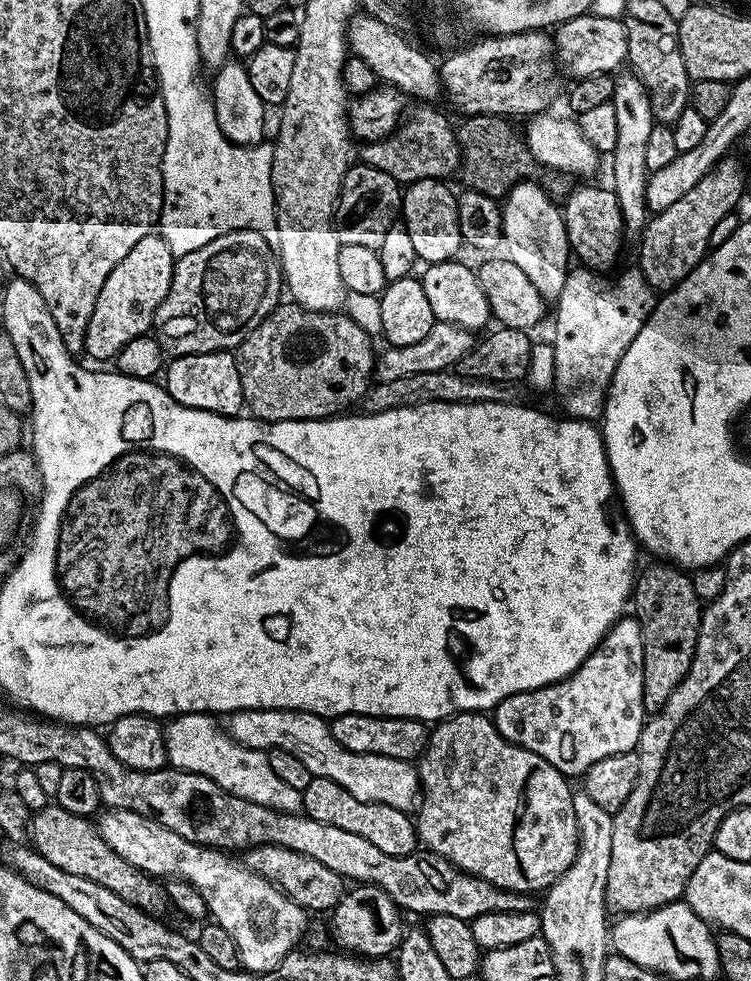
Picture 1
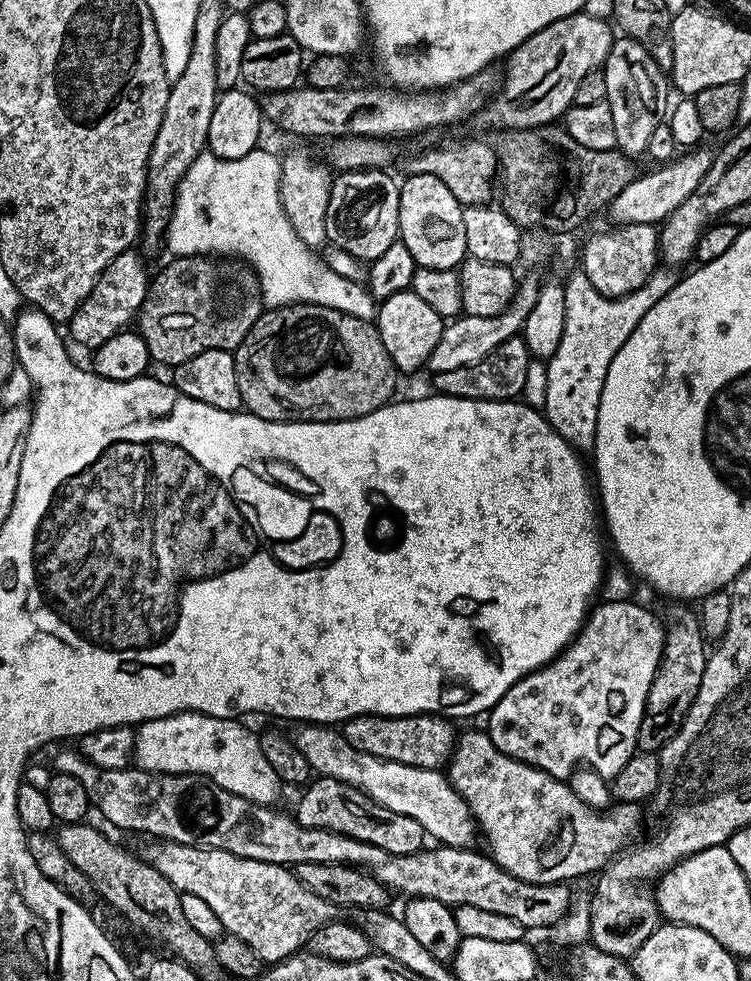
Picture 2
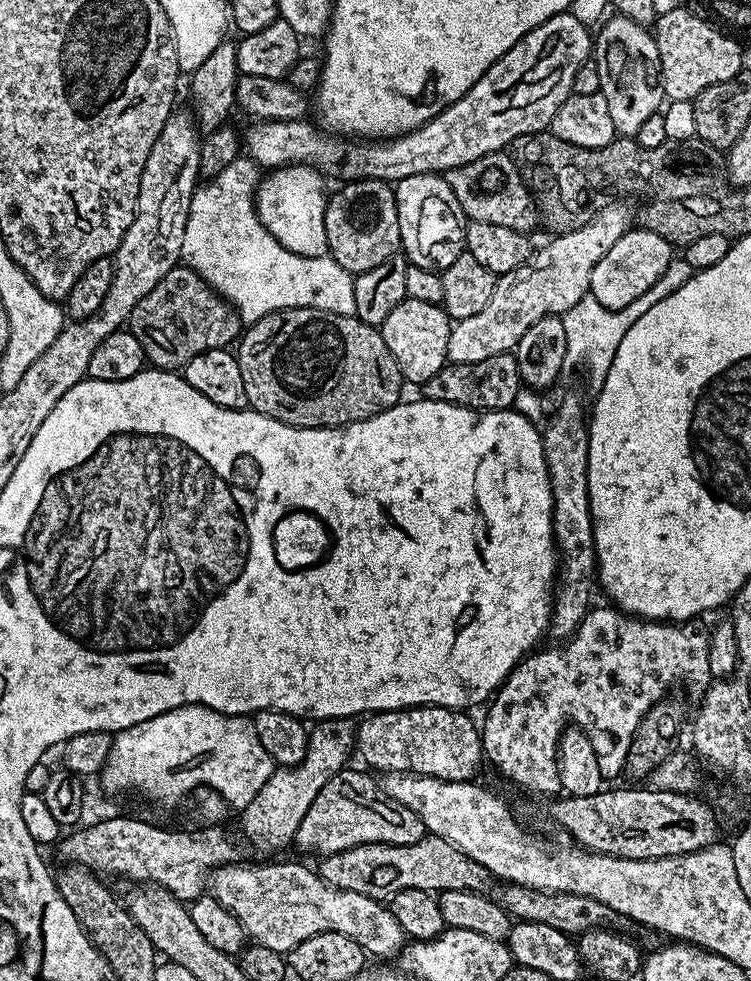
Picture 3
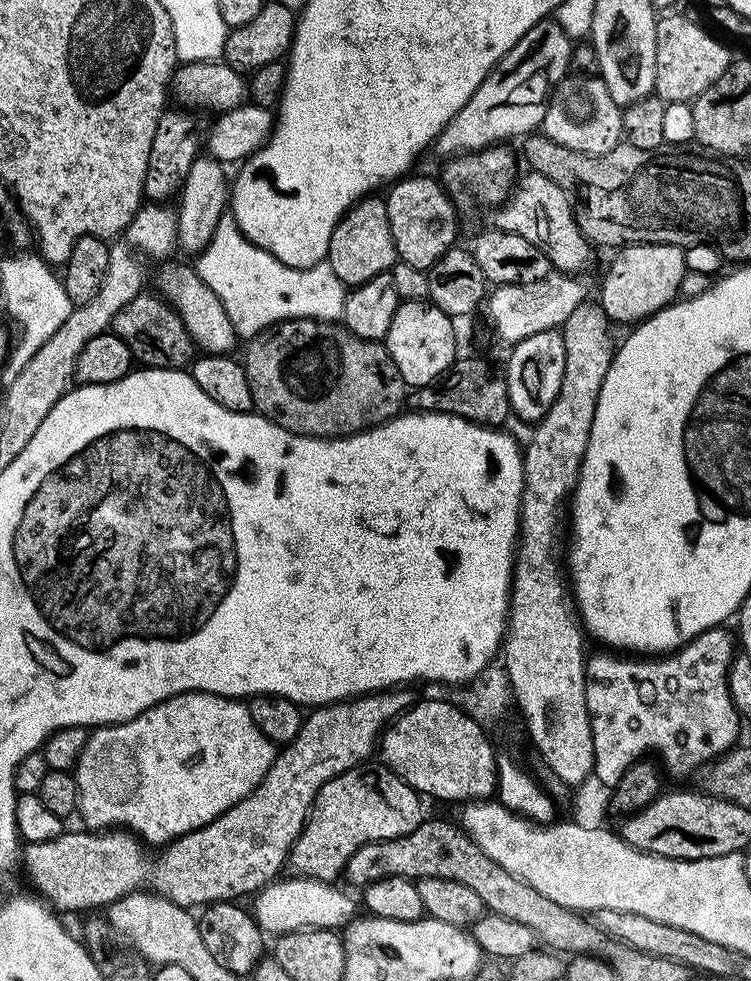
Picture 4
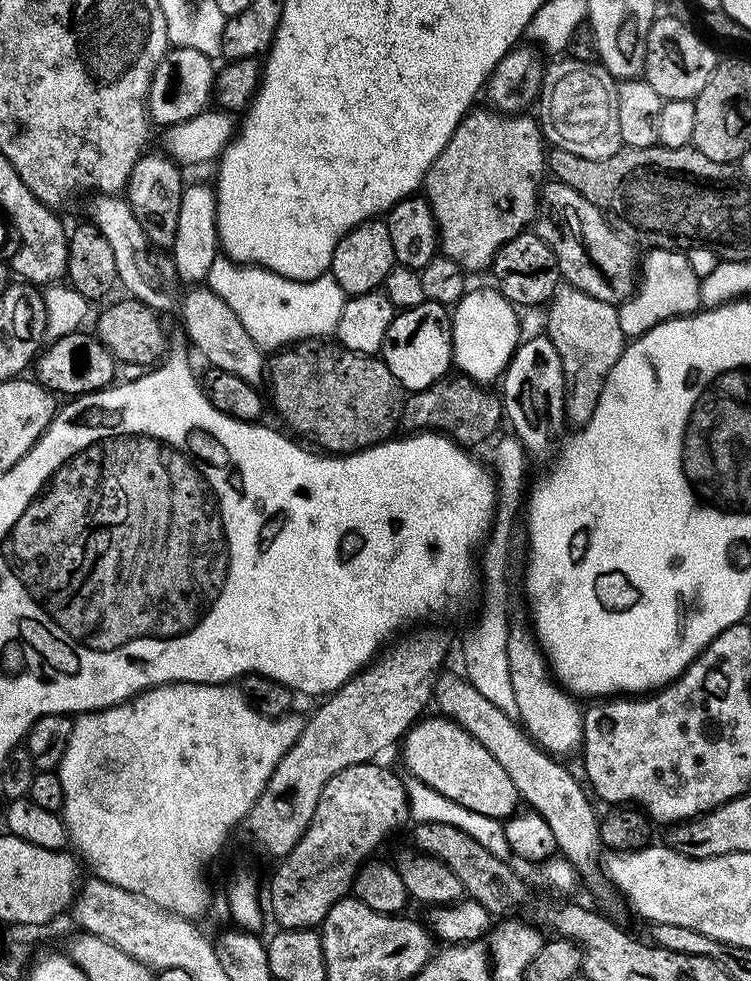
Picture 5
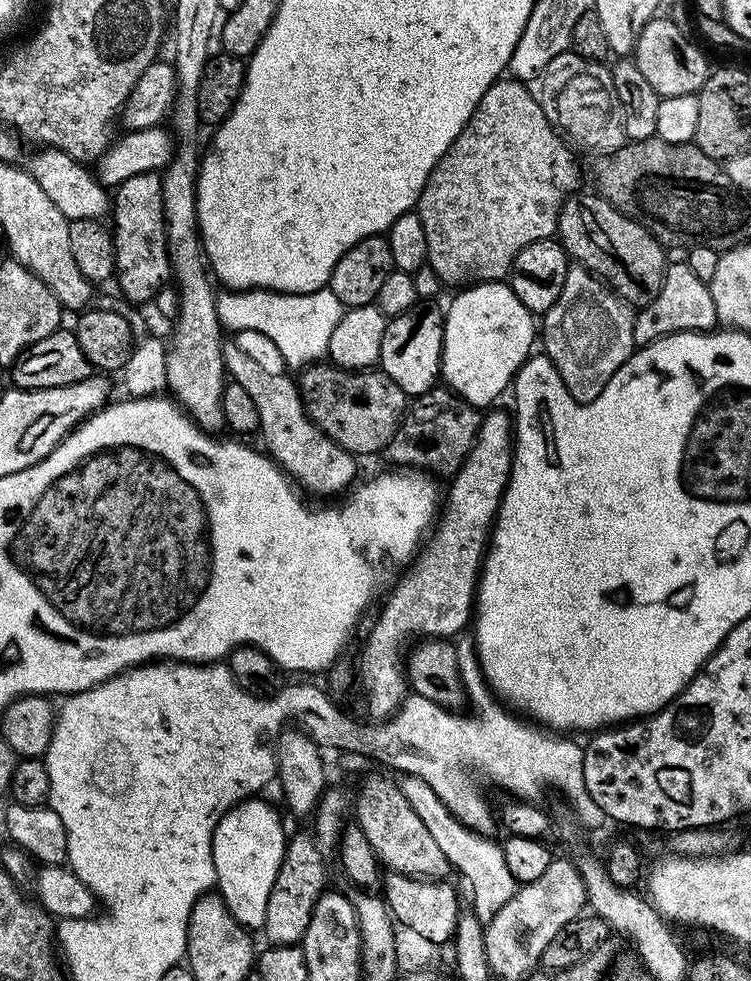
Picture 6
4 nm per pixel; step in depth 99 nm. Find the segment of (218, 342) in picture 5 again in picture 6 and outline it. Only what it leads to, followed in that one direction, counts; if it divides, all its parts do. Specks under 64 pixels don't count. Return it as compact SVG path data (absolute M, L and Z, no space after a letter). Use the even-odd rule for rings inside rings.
M232 342L225 343L224 346L224 371L230 377L231 383L243 386L249 392L250 398L254 398L254 406L258 406L260 419L259 435L264 436L263 447L267 455L271 456L301 489L309 488L320 496L332 496L343 488L348 490L353 487L357 479L357 457L342 450L342 446L334 443L308 417L297 381L293 377L291 380L288 376L271 376L250 353L243 352Z

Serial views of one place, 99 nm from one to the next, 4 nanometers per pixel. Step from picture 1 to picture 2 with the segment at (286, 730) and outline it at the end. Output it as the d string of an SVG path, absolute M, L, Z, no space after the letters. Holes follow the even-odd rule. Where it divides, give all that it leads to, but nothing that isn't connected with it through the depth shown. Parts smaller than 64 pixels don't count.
M304 724L300 733L295 733L294 739L298 750L302 750L302 758L312 767L313 773L329 776L338 782L346 782L366 793L374 802L386 806L386 810L394 810L394 814L406 814L406 818L414 818L418 826L424 828L433 841L449 848L466 848L473 842L472 835L477 835L478 828L472 818L472 811L458 793L452 789L452 783L443 771L434 768L406 766L402 762L390 762L378 758L374 754L362 754L362 750L354 750L350 742L346 742L343 731L322 724Z

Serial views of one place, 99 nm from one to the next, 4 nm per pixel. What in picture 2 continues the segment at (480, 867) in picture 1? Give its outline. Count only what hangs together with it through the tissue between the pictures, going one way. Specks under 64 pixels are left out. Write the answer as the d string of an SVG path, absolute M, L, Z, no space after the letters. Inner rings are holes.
M487 731L480 732L463 732L459 733L456 747L452 750L452 755L446 765L446 775L452 789L468 803L468 808L472 811L473 821L478 825L479 831L484 832L484 840L488 843L487 851L490 853L492 860L502 870L506 870L514 878L522 878L522 882L534 882L535 884L563 884L565 882L573 882L579 876L591 877L593 874L599 873L604 865L609 864L616 859L621 852L625 851L637 839L636 835L640 832L640 804L622 804L613 803L607 810L597 810L586 806L586 802L582 802L582 798L578 798L578 794L574 794L574 790L567 782L555 780L550 774L546 774L542 770L538 770L534 766L530 766L521 760L510 758L506 754L502 754L498 750L498 746L494 746L494 742L490 742Z

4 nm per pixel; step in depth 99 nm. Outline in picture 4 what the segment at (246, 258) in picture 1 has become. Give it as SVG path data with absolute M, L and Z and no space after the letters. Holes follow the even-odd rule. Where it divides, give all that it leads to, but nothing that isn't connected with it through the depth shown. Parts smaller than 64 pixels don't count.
M148 290L141 292L130 302L126 302L122 310L118 310L118 314L112 319L111 331L122 338L126 346L130 346L133 357L141 365L153 370L183 369L194 356L192 338L180 315L163 296Z

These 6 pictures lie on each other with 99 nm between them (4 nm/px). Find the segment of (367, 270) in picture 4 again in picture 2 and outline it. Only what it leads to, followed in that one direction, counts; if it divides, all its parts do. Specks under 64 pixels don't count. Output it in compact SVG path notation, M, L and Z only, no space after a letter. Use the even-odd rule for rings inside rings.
M371 168L341 172L332 181L330 202L326 206L327 243L346 250L358 261L371 262L383 254L400 235L398 202L400 184L387 171Z

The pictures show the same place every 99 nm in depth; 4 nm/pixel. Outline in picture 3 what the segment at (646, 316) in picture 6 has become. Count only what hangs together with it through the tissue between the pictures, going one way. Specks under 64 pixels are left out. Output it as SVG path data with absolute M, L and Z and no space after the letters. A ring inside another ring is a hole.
M642 226L633 227L610 250L598 266L594 266L594 274L590 274L590 286L588 291L597 299L602 306L612 311L622 310L623 307L629 306L636 298L639 298L650 290L660 278L674 259L674 245L666 242L658 234L646 230Z

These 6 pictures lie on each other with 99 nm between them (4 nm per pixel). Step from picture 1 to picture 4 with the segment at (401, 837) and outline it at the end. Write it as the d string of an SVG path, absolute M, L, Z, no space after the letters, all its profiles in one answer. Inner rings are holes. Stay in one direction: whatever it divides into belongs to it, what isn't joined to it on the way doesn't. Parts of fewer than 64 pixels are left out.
M368 762L359 768L346 770L330 778L330 782L326 782L318 790L312 809L308 811L308 820L288 854L288 864L293 868L291 870L293 873L306 876L309 880L339 881L350 858L359 848L379 840L393 840L410 834L410 830L418 830L420 823L426 819L425 801L420 793L415 792L402 778L398 778L398 774L385 768L383 763L372 763Z

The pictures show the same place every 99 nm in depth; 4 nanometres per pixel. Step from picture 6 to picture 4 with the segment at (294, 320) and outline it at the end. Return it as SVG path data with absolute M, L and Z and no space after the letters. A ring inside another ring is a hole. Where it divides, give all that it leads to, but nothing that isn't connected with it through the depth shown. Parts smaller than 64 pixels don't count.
M225 214L213 232L213 238L202 252L195 257L196 273L218 294L222 306L226 306L226 314L230 314L230 322L234 322L237 337L251 338L257 336L264 328L283 320L310 318L311 320L339 321L344 315L344 297L346 286L330 270L326 262L313 263L311 268L291 268L278 258L274 258L266 250L262 250L254 242L250 242L240 233L231 215Z

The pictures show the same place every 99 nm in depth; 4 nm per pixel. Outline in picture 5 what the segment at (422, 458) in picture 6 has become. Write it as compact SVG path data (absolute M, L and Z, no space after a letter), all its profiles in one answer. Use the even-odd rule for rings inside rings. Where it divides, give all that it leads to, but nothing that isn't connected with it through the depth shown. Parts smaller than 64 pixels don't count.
M463 374L444 376L438 382L426 386L426 390L411 393L405 399L403 427L408 430L439 430L461 446L473 446L488 439L491 441L497 435L496 427L500 420L502 424L504 406L501 397L497 393L495 396L490 389Z

